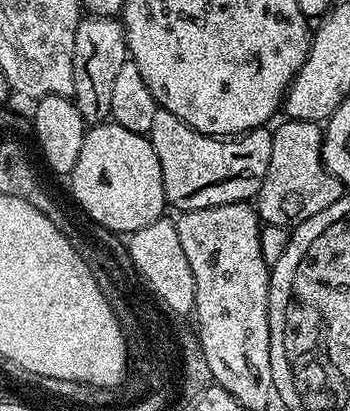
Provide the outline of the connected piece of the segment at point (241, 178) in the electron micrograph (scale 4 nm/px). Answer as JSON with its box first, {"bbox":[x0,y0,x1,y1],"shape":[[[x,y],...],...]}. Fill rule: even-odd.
{"bbox":[147,109,272,213],"shape":[[[157,109],[147,136],[154,145],[154,153],[158,153],[158,165],[162,165],[162,185],[167,206],[177,207],[180,213],[255,200],[270,165],[272,131],[267,126],[256,127],[246,135],[235,137],[203,135],[174,117],[174,113]]]}

